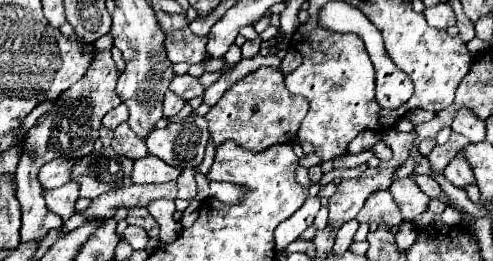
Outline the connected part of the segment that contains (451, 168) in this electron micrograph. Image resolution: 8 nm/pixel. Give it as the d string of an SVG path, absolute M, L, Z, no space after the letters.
M456 153L456 157L446 165L446 169L444 169L444 177L446 177L448 181L452 181L456 187L474 183L472 167L470 167L470 163L468 163L460 153Z

